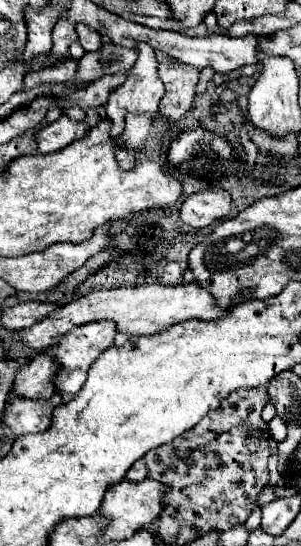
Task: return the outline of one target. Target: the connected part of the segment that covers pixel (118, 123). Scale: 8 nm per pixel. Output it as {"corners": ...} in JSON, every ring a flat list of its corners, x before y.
{"corners":[[136,46,136,50,138,50,138,60,136,60,134,68,130,70,128,80,110,94,108,104,106,104,106,116,112,122,110,138,116,138,124,132,124,116,128,112,132,112,132,114,150,114,150,118,158,116,158,102,164,94,164,86,158,78,158,62,156,62,156,56,154,56,154,48]]}

